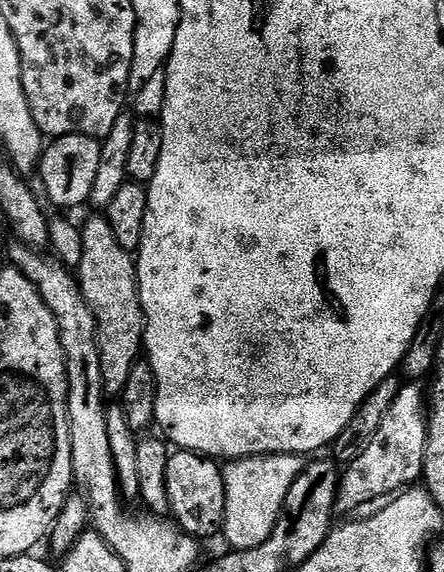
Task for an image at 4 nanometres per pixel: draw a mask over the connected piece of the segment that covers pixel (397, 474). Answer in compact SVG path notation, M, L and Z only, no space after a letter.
M420 382L401 383L390 410L386 410L386 418L382 418L382 426L378 426L374 438L370 438L366 450L362 450L362 454L358 454L358 458L351 460L343 469L340 486L336 489L335 511L356 514L367 504L375 505L415 485L424 474L427 441L425 385Z

